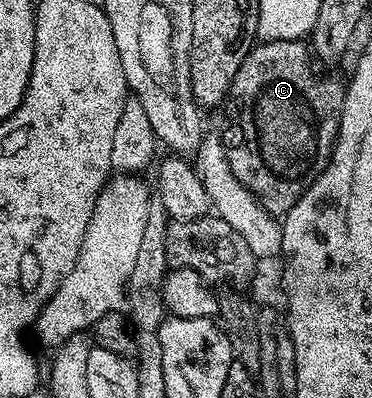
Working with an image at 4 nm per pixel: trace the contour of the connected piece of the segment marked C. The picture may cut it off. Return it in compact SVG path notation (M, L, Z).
M302 40L261 41L249 52L243 65L239 65L239 73L235 73L235 81L229 90L229 124L223 130L227 165L267 213L274 217L285 216L317 180L319 173L323 173L337 141L343 87L333 79L317 79L312 66L310 48Z

